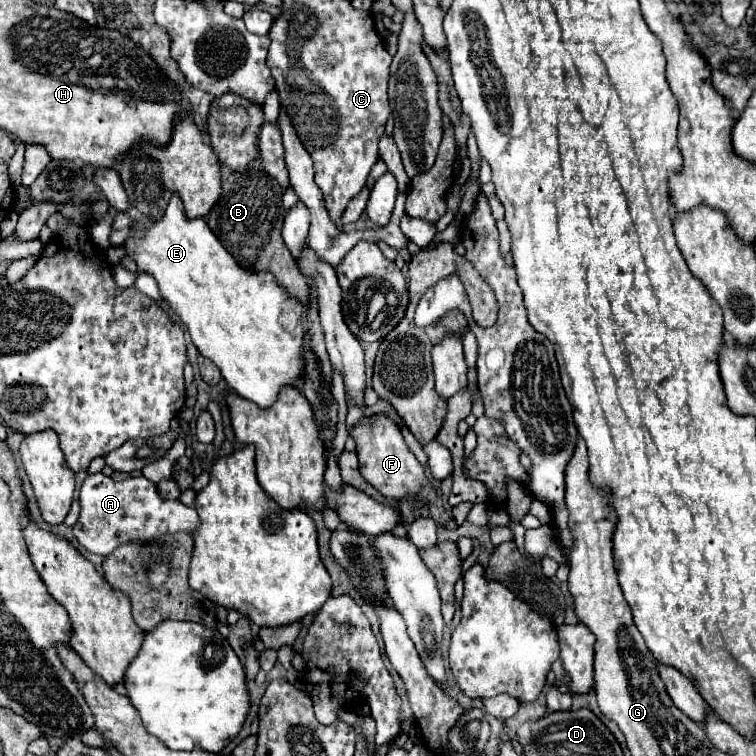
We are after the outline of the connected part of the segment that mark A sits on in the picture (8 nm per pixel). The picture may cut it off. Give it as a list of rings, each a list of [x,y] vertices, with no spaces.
[[[103,473],[87,475],[79,495],[81,515],[73,527],[77,541],[91,553],[109,555],[119,545],[129,541],[149,543],[155,537],[187,531],[193,533],[199,527],[199,515],[193,507],[183,505],[181,501],[163,499],[155,483],[145,477],[129,477],[125,481],[113,481]]]

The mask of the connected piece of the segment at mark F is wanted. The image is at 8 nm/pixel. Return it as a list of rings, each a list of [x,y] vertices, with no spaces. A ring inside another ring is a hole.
[[[373,415],[369,419],[361,419],[359,423],[353,425],[351,437],[355,439],[355,445],[357,445],[355,451],[357,451],[357,457],[359,457],[359,471],[361,471],[361,475],[375,489],[379,489],[385,497],[391,497],[391,499],[399,501],[405,495],[421,493],[425,503],[435,501],[435,493],[433,491],[423,491],[429,485],[427,479],[425,479],[423,465],[415,459],[411,449],[405,445],[401,429],[399,429],[399,425],[391,417],[387,417],[387,415]]]

